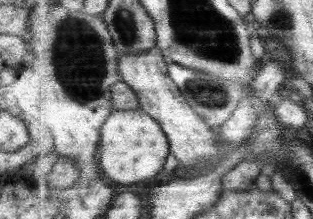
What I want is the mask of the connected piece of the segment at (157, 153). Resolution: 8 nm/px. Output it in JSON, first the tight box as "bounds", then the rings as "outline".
{"bounds":[99,108,172,184],"outline":[[[142,108],[115,110],[101,132],[99,152],[102,172],[106,178],[110,176],[110,180],[118,180],[122,184],[144,182],[158,176],[172,154],[169,135],[163,130],[161,122]]]}

